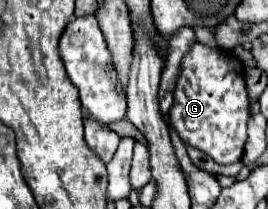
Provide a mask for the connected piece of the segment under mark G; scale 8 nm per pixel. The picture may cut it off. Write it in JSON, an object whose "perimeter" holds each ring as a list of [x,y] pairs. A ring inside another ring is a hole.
{"perimeter":[[[196,42],[182,60],[182,72],[176,82],[174,106],[170,110],[170,122],[178,130],[180,138],[206,152],[218,164],[234,164],[242,160],[248,140],[246,124],[250,118],[250,100],[246,100],[244,68],[226,52],[212,50]]]}

